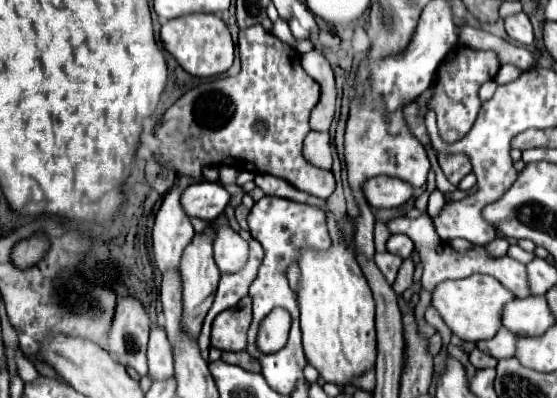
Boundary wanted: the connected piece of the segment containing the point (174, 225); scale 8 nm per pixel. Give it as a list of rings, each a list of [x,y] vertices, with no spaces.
[[[174,187],[162,201],[154,223],[154,259],[160,271],[178,269],[180,253],[192,241],[194,229],[180,205],[180,189]]]

